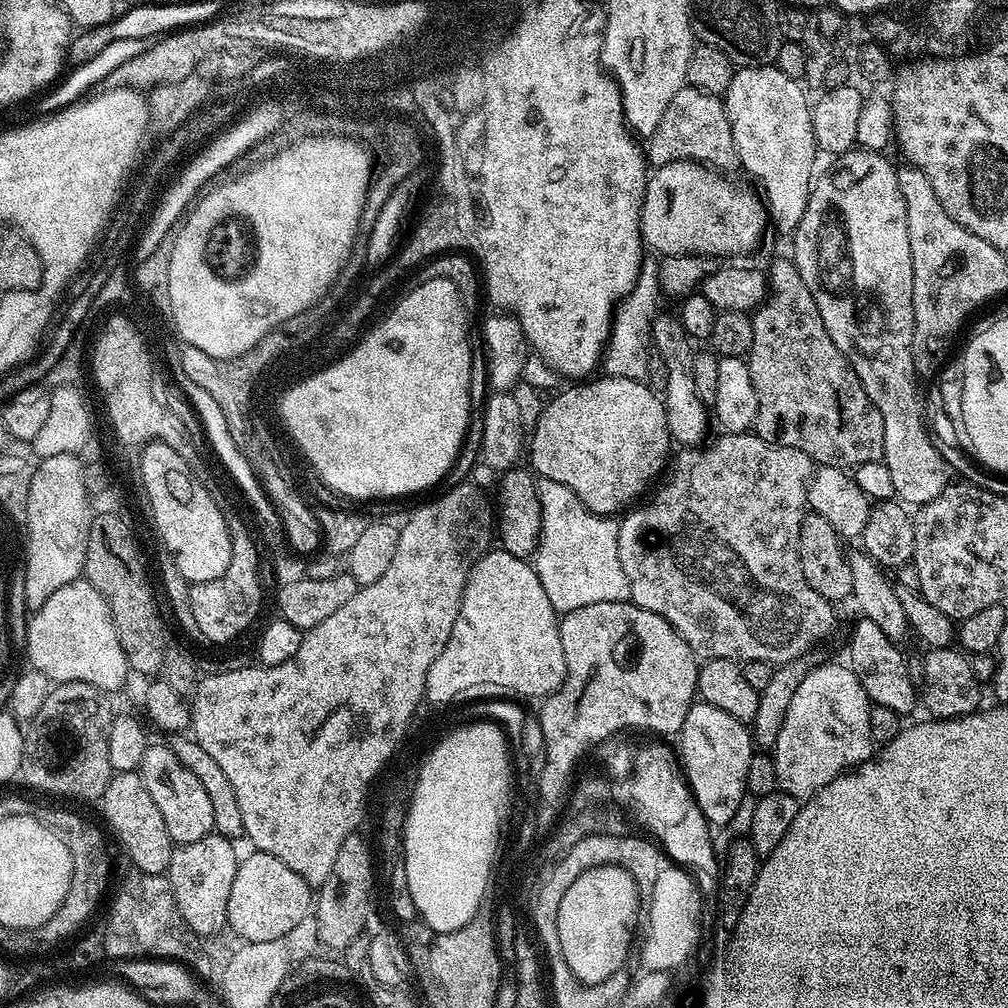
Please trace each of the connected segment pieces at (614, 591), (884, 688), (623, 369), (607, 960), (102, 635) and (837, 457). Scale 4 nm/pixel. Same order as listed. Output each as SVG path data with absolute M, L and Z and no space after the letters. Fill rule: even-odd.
M536 481L541 503L540 542L534 553L534 567L546 590L546 598L557 613L578 610L578 606L594 606L594 602L618 602L630 597L630 578L622 570L618 558L619 523L590 511L562 482Z
M860 618L852 628L852 637L848 640L848 656L850 667L858 682L862 682L862 690L866 690L869 701L878 706L887 706L901 716L907 717L907 712L918 708L918 684L914 679L914 672L908 669L901 649L886 634L882 634L879 626L874 622Z
M645 259L643 271L632 293L620 303L612 321L612 337L608 339L608 346L604 350L602 368L607 375L621 376L631 380L643 381L648 375L648 357L652 347L652 319L658 314L656 303L662 300L660 278L656 271L657 261Z
M604 863L590 869L575 880L562 899L558 911L558 937L561 942L561 961L569 967L582 985L595 985L625 967L624 959L634 948L634 933L642 916L642 899L631 874L618 863Z
M83 578L62 586L62 590L54 590L40 608L31 613L27 621L28 637L26 660L35 671L46 674L49 682L69 684L70 682L86 682L105 694L113 694L130 677L128 659L122 650L122 642L118 642L118 630L114 630L114 622L110 610L106 606L106 598L90 586Z
M791 258L785 260L776 260L769 268L766 268L768 278L768 299L751 313L752 325L754 326L754 342L750 346L748 355L748 369L750 370L750 382L754 382L754 394L758 394L758 414L754 425L755 435L761 436L766 442L771 444L781 444L790 446L794 450L802 450L817 465L827 466L829 468L842 468L845 470L854 470L860 464L883 460L884 458L884 427L882 426L882 414L878 414L878 406L870 402L870 394L860 381L860 374L853 368L848 357L841 354L838 346L830 338L826 330L826 322L822 322L822 314L818 310L818 302L814 302L814 294L810 294L810 289L806 282L802 282L802 274L798 274L796 261Z

